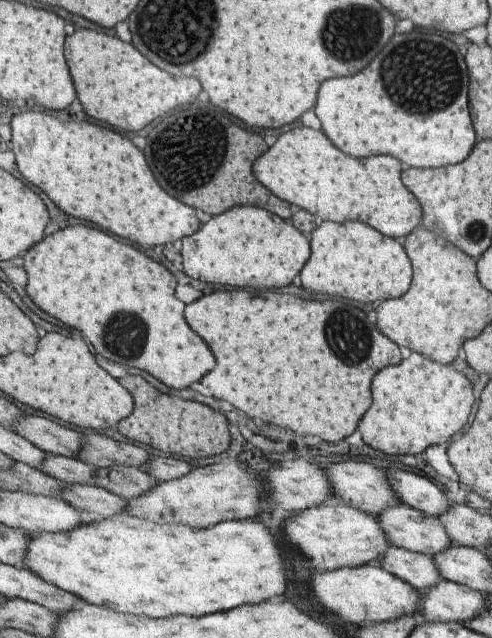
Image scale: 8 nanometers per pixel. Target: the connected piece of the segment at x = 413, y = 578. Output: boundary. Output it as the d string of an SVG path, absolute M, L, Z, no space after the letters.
M396 545L389 546L378 564L405 583L410 583L418 592L433 587L433 583L437 585L437 581L442 579L433 557L413 553Z

